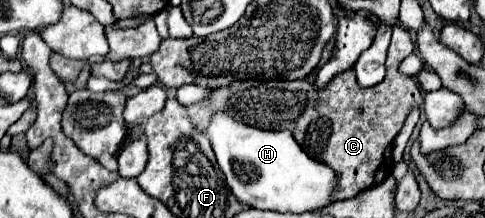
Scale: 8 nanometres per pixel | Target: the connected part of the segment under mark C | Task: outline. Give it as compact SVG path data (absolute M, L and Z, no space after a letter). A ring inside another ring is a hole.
M394 26L392 42L388 48L388 52L394 52L394 56L388 54L386 78L372 88L362 88L356 80L354 70L336 74L328 84L328 88L322 92L318 92L316 86L308 84L306 80L234 82L228 88L214 90L208 104L202 106L196 114L192 114L192 122L198 130L206 130L212 110L226 110L228 114L256 128L264 128L264 130L276 130L282 126L290 128L296 142L302 146L302 150L308 156L312 156L322 164L328 164L336 172L338 180L332 198L334 200L354 198L358 192L370 188L374 182L376 184L382 182L386 176L392 174L394 138L400 132L410 110L420 108L424 102L422 90L418 82L414 82L416 78L406 76L398 70L400 62L406 56L410 56L414 48L416 42L408 34L408 30ZM282 112L302 112L302 114L294 120L282 122Z

